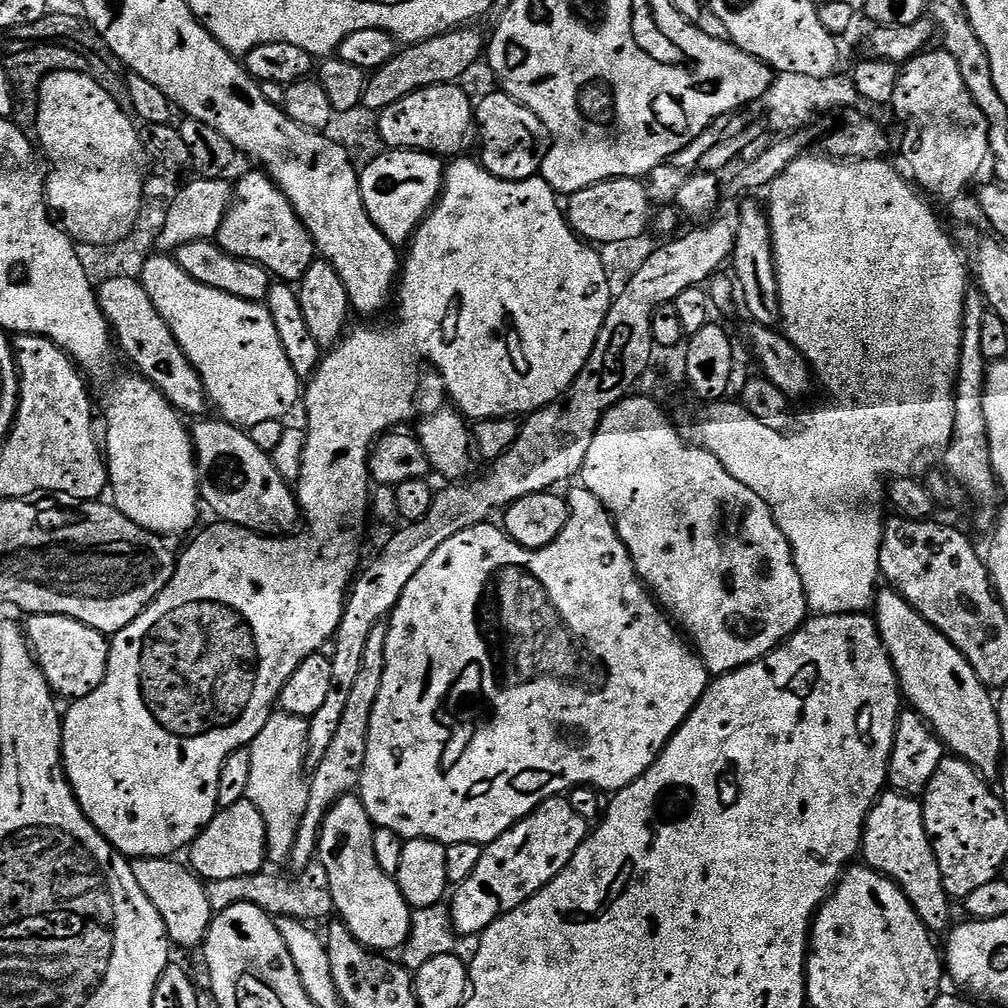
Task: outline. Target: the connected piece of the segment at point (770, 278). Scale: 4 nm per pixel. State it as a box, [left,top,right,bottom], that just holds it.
[731,199,781,326]

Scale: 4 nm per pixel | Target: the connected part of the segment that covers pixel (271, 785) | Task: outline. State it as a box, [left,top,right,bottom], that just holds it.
[247,710,308,864]

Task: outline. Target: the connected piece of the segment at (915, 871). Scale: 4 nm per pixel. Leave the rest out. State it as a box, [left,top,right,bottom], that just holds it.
[862,790,950,934]

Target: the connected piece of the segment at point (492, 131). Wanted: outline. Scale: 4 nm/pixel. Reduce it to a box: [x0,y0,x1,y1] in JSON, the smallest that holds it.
[474,90,550,180]

